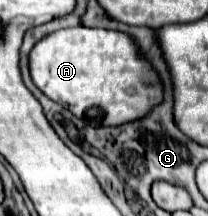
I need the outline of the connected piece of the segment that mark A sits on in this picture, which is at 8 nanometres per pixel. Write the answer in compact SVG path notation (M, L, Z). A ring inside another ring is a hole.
M78 26L48 34L30 52L30 74L34 84L50 100L66 106L76 118L82 118L90 126L120 126L134 122L148 116L154 106L162 104L162 94L150 94L148 86L150 78L156 76L156 70L146 58L142 58L142 52L134 38L116 30Z

